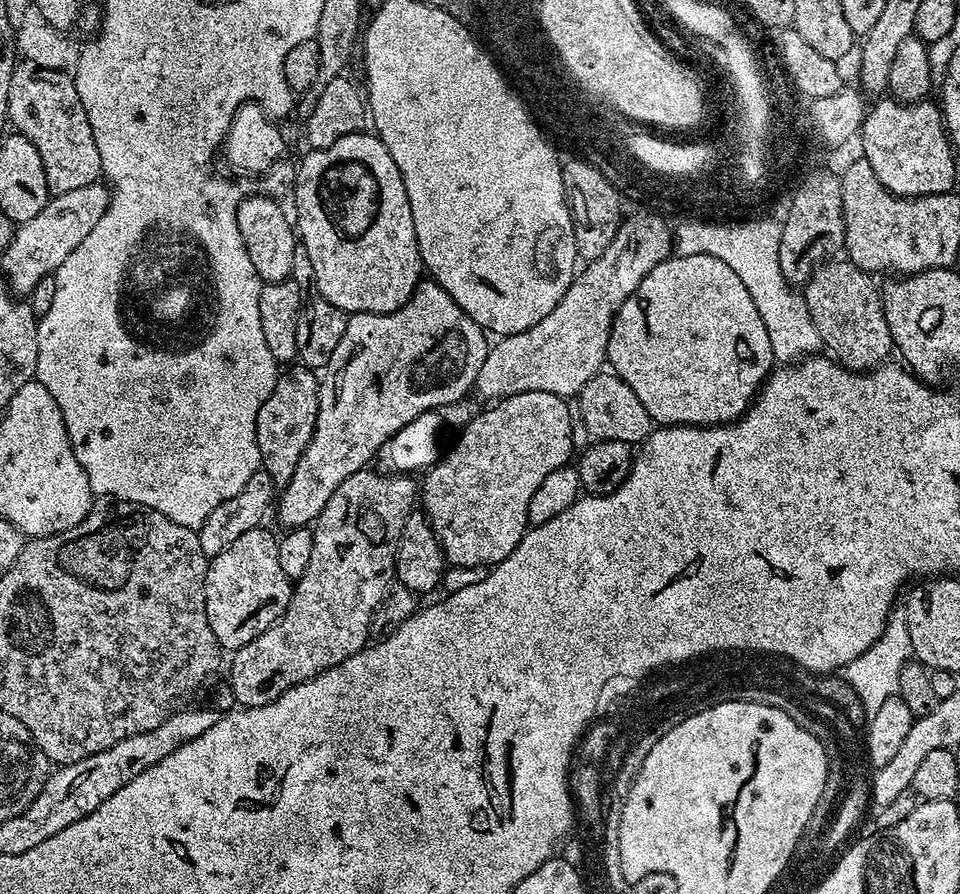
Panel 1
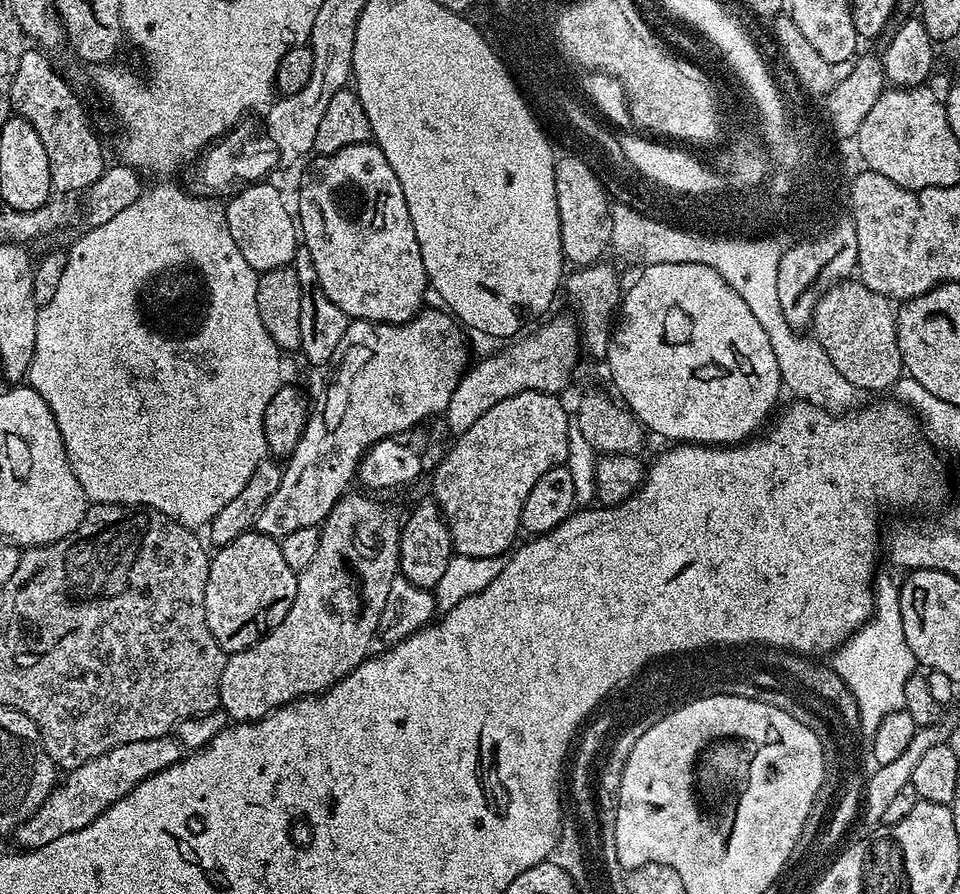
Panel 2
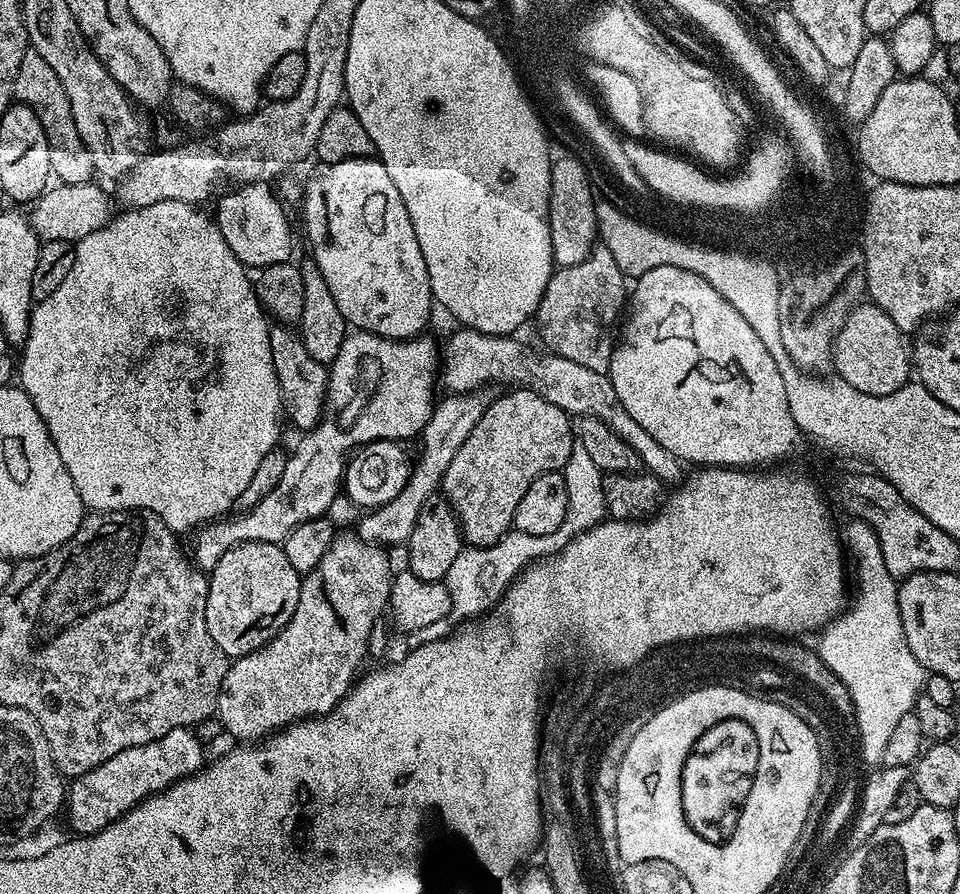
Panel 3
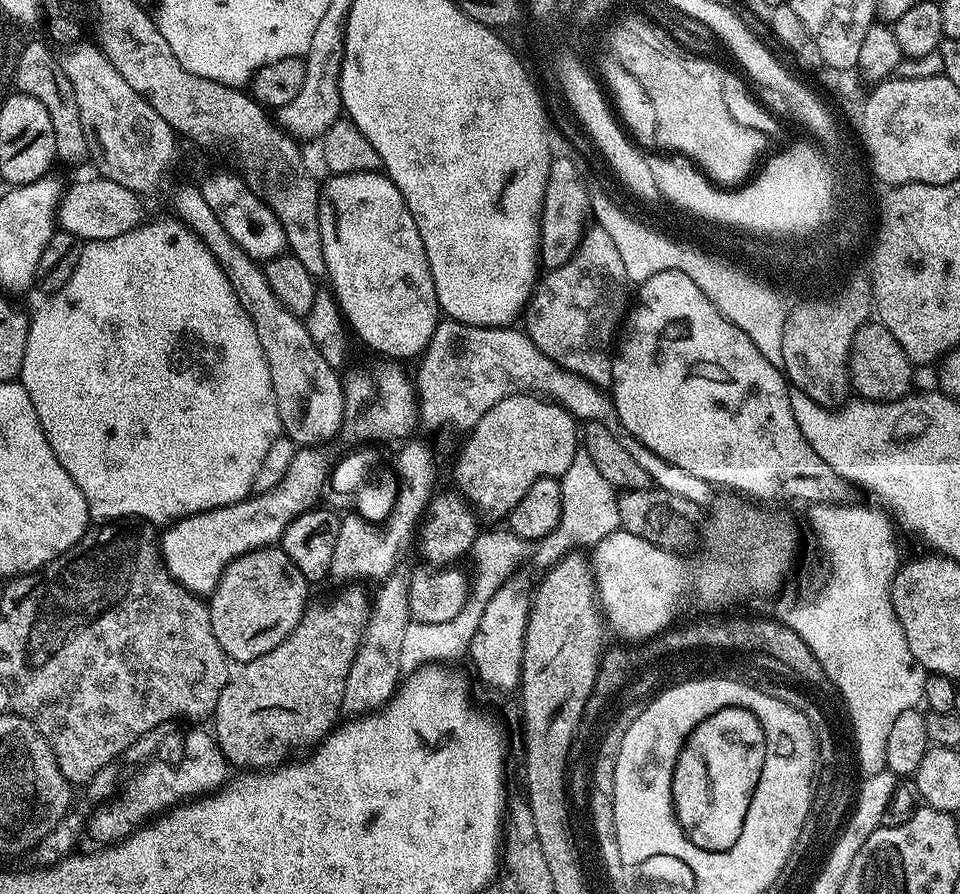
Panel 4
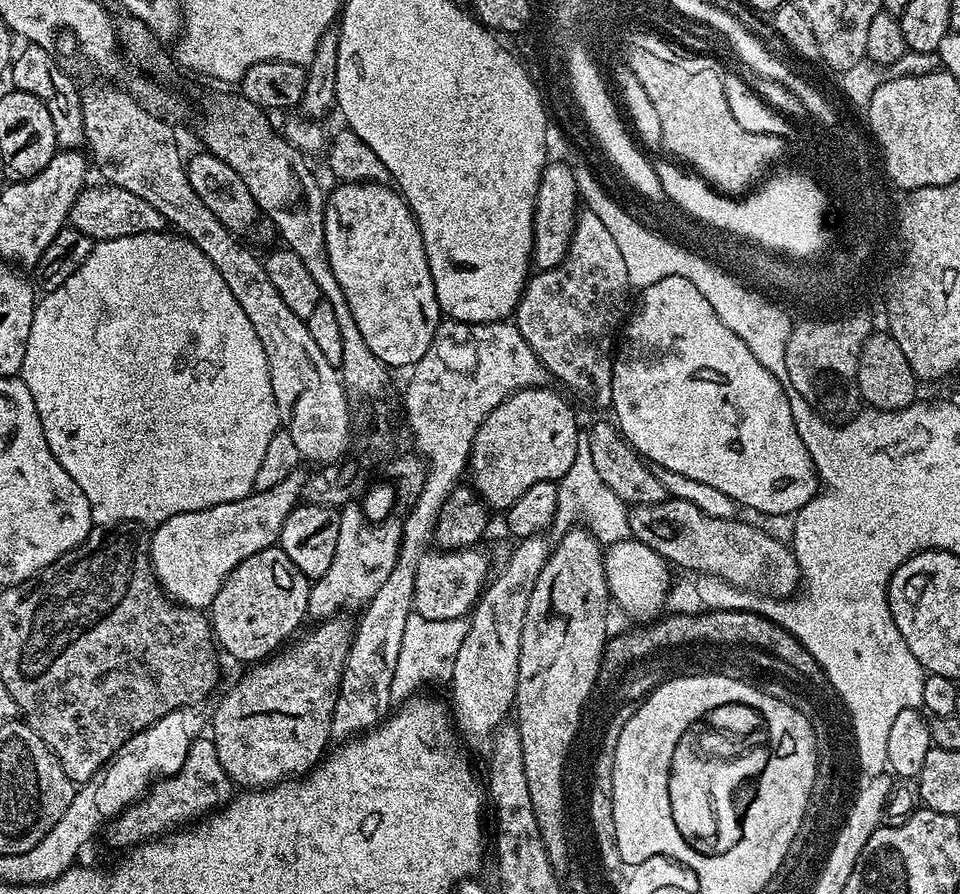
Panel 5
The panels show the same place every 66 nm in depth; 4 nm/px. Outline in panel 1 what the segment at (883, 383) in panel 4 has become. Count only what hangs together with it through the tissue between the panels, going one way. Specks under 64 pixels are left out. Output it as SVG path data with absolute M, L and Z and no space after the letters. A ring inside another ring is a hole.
M832 258L815 267L802 295L814 318L823 347L836 363L851 372L866 372L879 368L893 355L890 326L886 326L884 301L879 287L872 285L873 277L847 258ZM841 259L841 260L840 260ZM832 352L833 353L832 353Z

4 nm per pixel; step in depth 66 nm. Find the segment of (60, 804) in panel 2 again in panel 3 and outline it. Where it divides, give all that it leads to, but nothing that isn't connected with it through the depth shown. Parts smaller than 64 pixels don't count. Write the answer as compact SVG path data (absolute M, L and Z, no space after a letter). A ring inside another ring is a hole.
M192 728L170 730L170 734L161 740L122 750L122 754L114 754L114 758L102 762L94 770L75 777L66 792L66 813L73 833L92 836L127 814L146 797L165 792L171 784L201 771L206 764L204 748L194 733Z

